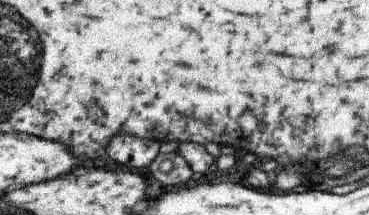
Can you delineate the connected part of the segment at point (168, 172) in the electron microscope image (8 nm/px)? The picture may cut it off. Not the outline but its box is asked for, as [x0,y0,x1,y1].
[149,149,194,189]

